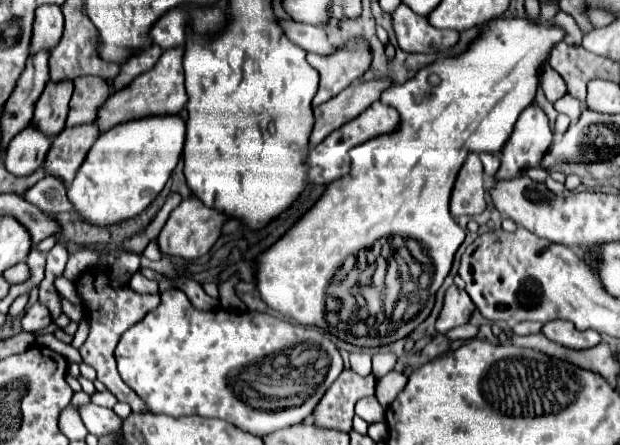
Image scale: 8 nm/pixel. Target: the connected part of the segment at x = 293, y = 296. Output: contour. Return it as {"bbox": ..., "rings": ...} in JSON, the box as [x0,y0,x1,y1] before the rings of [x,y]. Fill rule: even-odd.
{"bbox":[255,18,563,347],"rings":[[[497,18],[497,20],[489,22],[489,28],[467,48],[465,54],[455,56],[455,58],[439,58],[439,60],[435,60],[433,64],[429,64],[429,66],[425,66],[423,70],[419,70],[417,76],[411,78],[411,80],[407,80],[405,84],[401,84],[401,86],[391,86],[391,88],[383,90],[383,94],[381,94],[379,100],[381,100],[383,104],[393,106],[393,108],[399,112],[399,116],[401,116],[401,126],[399,126],[399,130],[397,130],[395,134],[379,136],[379,138],[373,138],[373,140],[365,142],[363,146],[353,148],[353,150],[351,150],[351,172],[349,172],[347,176],[343,176],[343,178],[337,178],[337,180],[325,184],[325,192],[319,196],[319,200],[317,200],[273,246],[269,246],[261,256],[255,258],[255,286],[257,286],[257,292],[261,294],[261,300],[263,300],[269,308],[281,312],[283,316],[287,316],[287,318],[291,318],[291,320],[295,320],[295,322],[299,322],[299,324],[303,324],[303,326],[319,326],[319,328],[325,328],[325,330],[329,330],[331,334],[335,334],[335,336],[339,336],[341,340],[347,340],[347,342],[351,342],[351,344],[353,344],[353,338],[369,338],[369,346],[377,347],[389,344],[389,342],[393,342],[393,340],[408,337],[409,332],[414,331],[431,313],[435,304],[436,294],[442,286],[445,276],[447,276],[449,270],[451,270],[453,256],[455,256],[457,248],[459,248],[459,246],[463,244],[463,240],[465,240],[465,230],[461,230],[461,228],[457,226],[457,222],[455,222],[455,220],[451,218],[451,214],[449,214],[449,196],[451,196],[451,188],[453,188],[453,182],[455,182],[455,178],[457,178],[457,172],[459,172],[459,168],[461,168],[463,162],[465,162],[467,152],[499,152],[499,150],[503,148],[503,144],[507,142],[507,138],[509,138],[511,132],[513,132],[513,124],[517,122],[519,114],[521,114],[521,112],[533,102],[533,98],[535,98],[535,90],[537,90],[537,84],[539,84],[539,76],[537,76],[537,74],[539,74],[541,66],[543,66],[545,60],[549,58],[551,48],[553,48],[557,42],[561,42],[561,40],[563,40],[563,30],[559,30],[559,28],[553,28],[553,26],[547,26],[547,24],[541,24],[541,22],[535,24],[535,22],[531,22],[531,20],[519,20],[519,18],[509,18],[509,20]],[[389,236],[413,238],[413,240],[419,240],[419,242],[427,248],[427,254],[431,256],[431,260],[433,260],[433,270],[435,270],[431,284],[429,284],[427,288],[427,294],[431,295],[428,296],[427,300],[423,300],[423,298],[417,300],[415,312],[411,310],[409,316],[407,316],[407,322],[402,323],[398,328],[391,326],[389,322],[379,328],[377,322],[375,322],[375,318],[367,318],[367,324],[365,324],[365,326],[361,326],[361,320],[357,320],[359,324],[355,324],[355,326],[353,326],[353,324],[349,324],[349,326],[343,324],[343,328],[331,326],[331,324],[327,322],[327,318],[325,318],[325,312],[327,312],[327,310],[325,310],[325,298],[327,298],[327,288],[329,288],[329,282],[331,282],[333,276],[335,276],[337,266],[343,266],[343,260],[345,260],[349,254],[357,254],[359,250],[371,248],[371,246],[375,244],[375,240],[379,240],[379,238],[389,238]]]}

